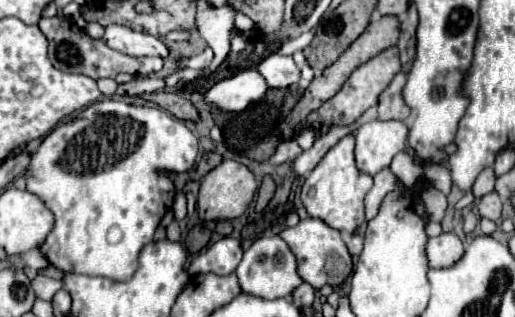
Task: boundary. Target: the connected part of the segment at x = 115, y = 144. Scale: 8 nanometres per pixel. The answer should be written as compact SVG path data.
M121 100L93 102L83 112L79 112L73 120L69 120L69 122L57 126L55 130L51 130L43 138L43 142L39 144L37 152L31 156L31 162L29 162L29 168L27 168L27 174L25 174L25 178L27 178L27 190L33 192L33 194L39 194L39 198L43 198L43 202L47 204L47 208L55 214L55 226L53 226L51 234L47 236L47 240L41 246L41 252L45 254L45 258L49 260L49 264L53 264L55 268L59 268L63 272L73 272L75 266L81 266L81 274L87 274L87 276L111 278L111 280L117 280L117 282L129 280L135 274L137 266L139 266L137 258L139 258L141 248L153 240L155 228L159 226L159 222L165 216L167 208L173 206L175 186L173 186L173 180L169 178L169 174L171 172L182 173L191 170L193 164L195 164L195 158L197 158L197 152L199 152L197 138L193 136L193 132L179 118L171 116L165 110L153 108L153 106L131 106L131 104L121 102Z

